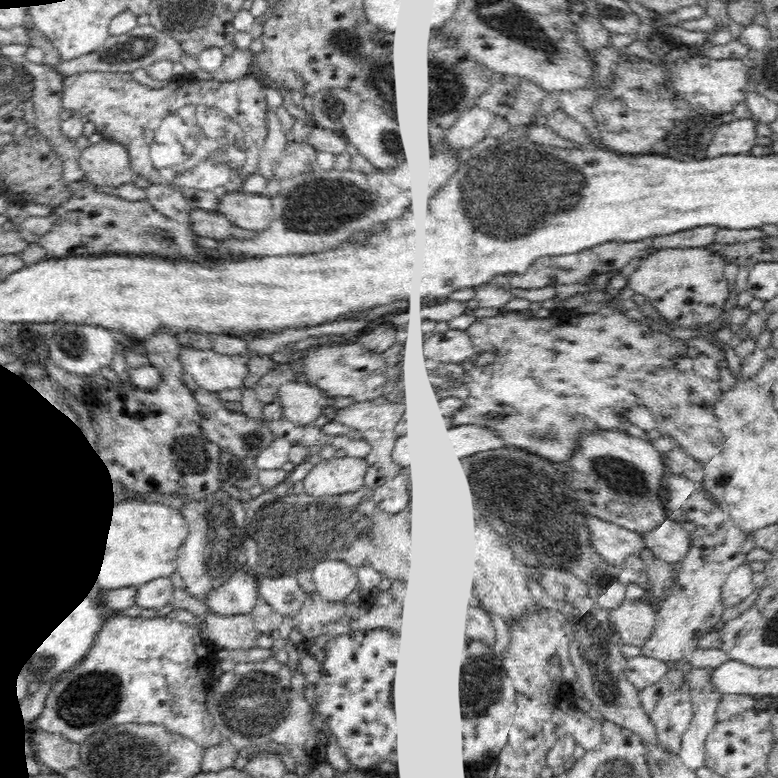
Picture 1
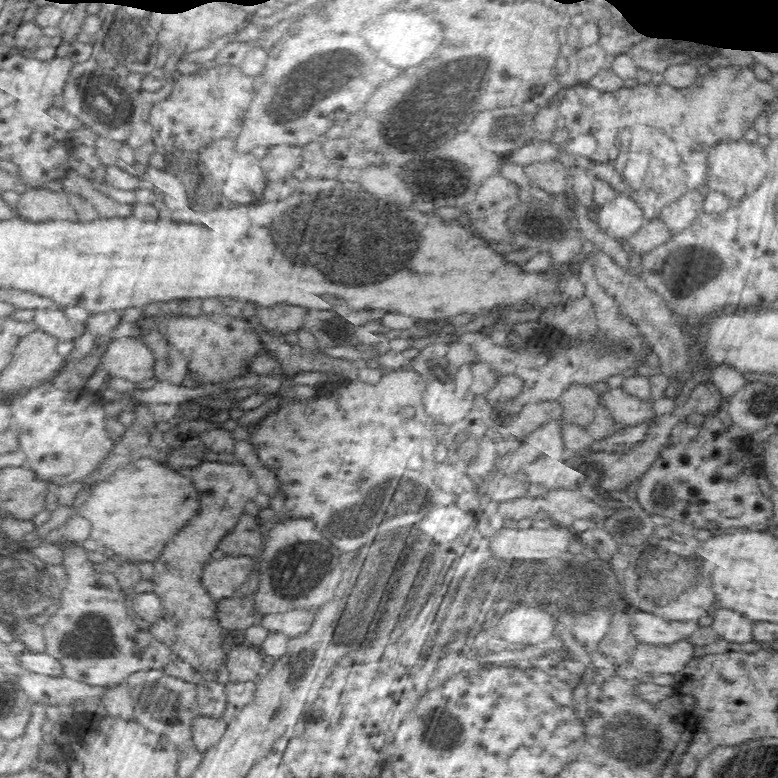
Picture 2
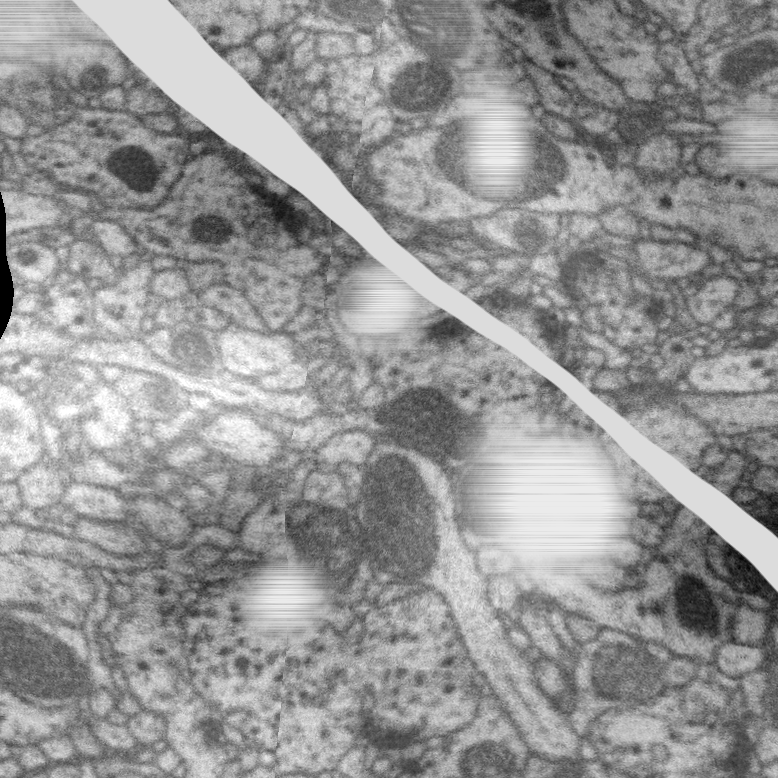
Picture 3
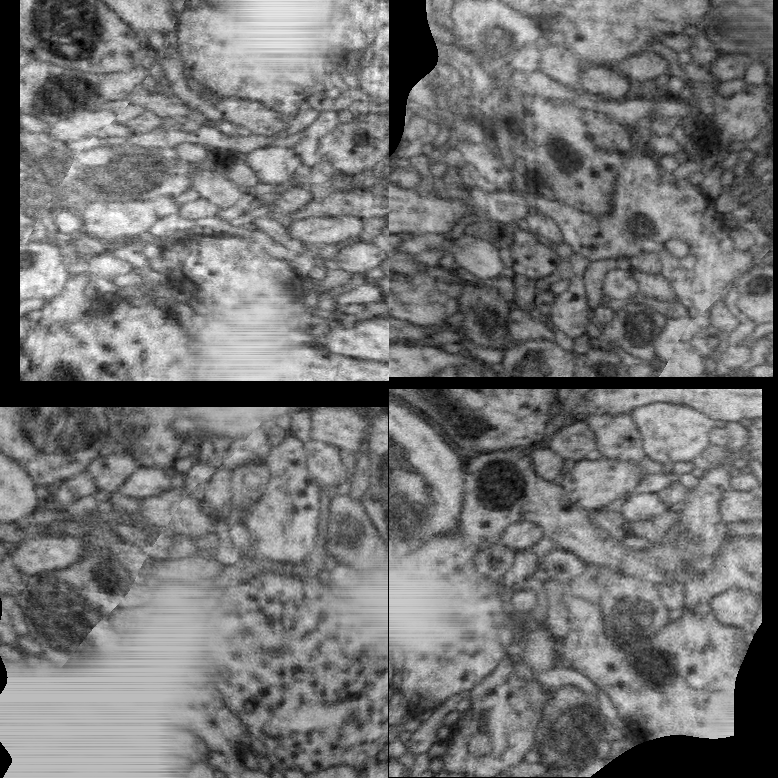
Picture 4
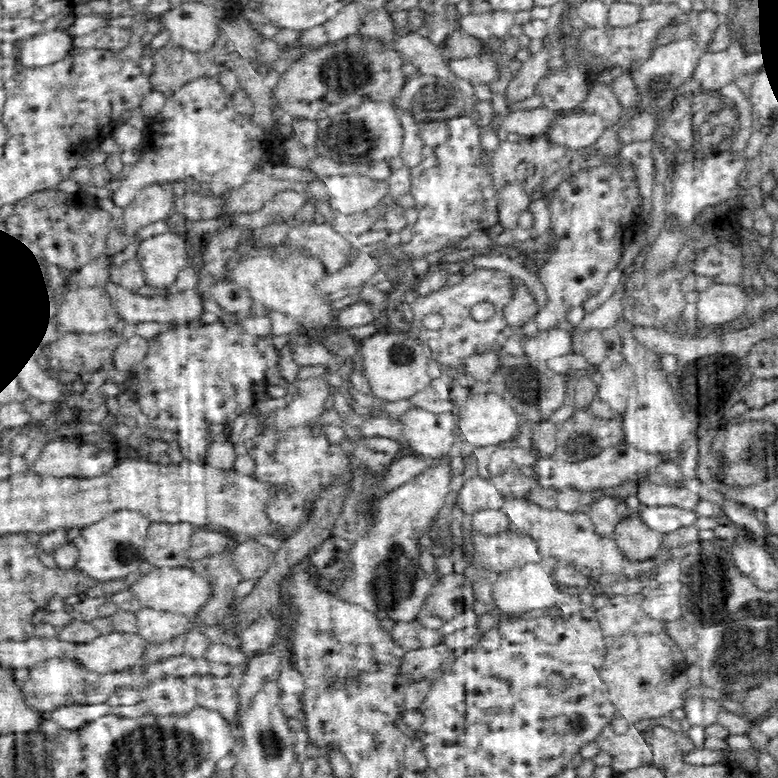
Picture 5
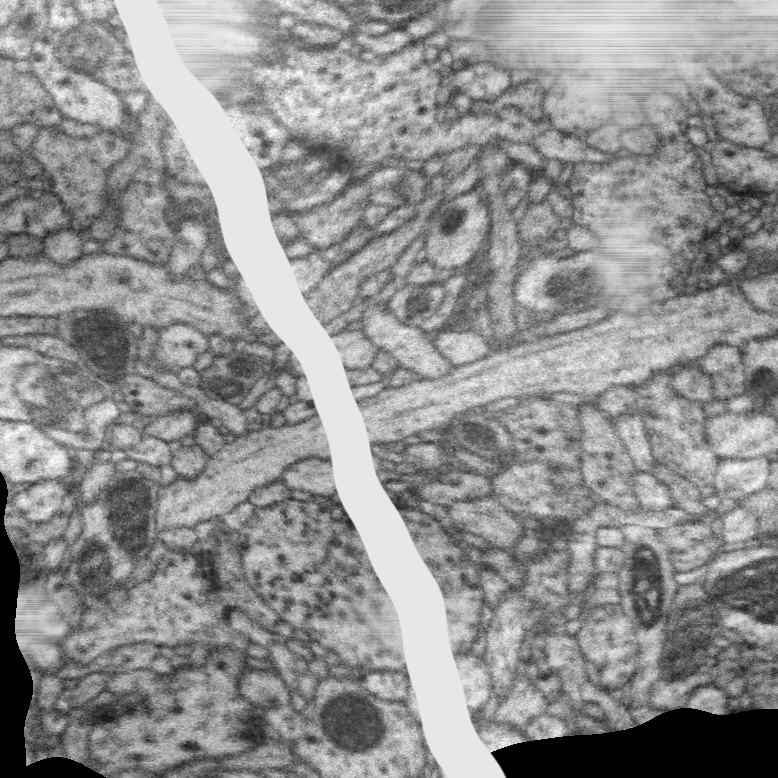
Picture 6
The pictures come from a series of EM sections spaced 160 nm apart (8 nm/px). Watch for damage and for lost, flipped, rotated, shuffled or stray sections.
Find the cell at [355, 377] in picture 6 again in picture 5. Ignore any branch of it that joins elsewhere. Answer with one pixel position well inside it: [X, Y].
[478, 494]

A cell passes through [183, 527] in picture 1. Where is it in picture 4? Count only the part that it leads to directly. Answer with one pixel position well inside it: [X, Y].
[54, 433]

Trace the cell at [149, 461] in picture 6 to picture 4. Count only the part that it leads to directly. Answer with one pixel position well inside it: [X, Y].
[146, 482]

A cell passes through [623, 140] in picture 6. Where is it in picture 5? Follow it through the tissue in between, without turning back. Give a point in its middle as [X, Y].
[136, 310]

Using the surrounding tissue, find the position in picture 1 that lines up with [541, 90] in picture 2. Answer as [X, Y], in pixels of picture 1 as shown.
[288, 77]

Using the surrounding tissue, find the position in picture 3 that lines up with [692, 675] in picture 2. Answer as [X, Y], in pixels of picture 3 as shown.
[86, 563]

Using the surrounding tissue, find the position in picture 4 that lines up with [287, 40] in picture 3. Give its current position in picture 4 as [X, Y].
[672, 67]

